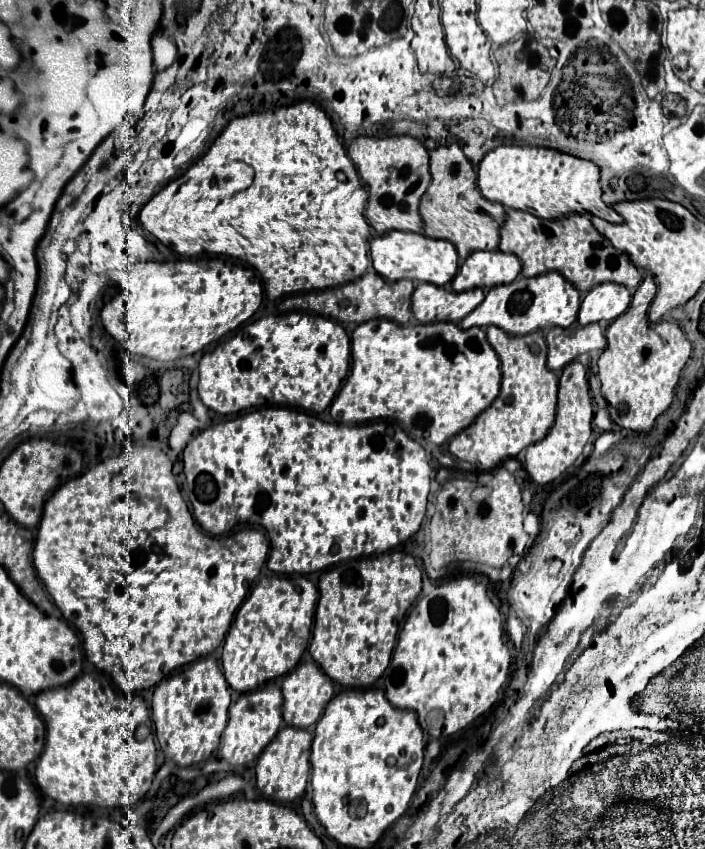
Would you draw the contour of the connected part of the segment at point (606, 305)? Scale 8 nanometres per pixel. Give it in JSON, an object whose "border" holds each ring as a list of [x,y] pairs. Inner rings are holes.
{"border":[[[600,283],[582,299],[578,323],[588,325],[594,321],[612,321],[628,309],[630,299],[632,295],[624,285]]]}

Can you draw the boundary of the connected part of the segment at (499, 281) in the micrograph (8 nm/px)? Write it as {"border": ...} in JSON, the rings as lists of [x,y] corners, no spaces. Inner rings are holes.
{"border":[[[472,251],[470,257],[460,265],[456,277],[452,279],[454,291],[468,289],[490,289],[494,285],[504,285],[516,279],[520,273],[520,259],[512,253],[502,251]]]}

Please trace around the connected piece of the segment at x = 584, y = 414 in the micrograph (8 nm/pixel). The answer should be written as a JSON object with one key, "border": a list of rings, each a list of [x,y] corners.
{"border":[[[572,361],[562,369],[562,375],[560,375],[558,409],[556,409],[554,425],[550,427],[544,439],[526,447],[526,471],[536,483],[546,485],[554,481],[560,473],[564,473],[576,461],[576,457],[582,453],[586,441],[592,435],[592,417],[594,417],[594,399],[590,395],[588,371],[580,361]]]}

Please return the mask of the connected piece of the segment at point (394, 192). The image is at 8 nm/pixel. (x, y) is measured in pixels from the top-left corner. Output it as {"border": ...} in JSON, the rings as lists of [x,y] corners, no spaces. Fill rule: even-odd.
{"border":[[[394,135],[394,137],[358,137],[348,147],[348,157],[352,159],[360,179],[368,187],[366,201],[366,219],[368,225],[378,233],[386,233],[392,229],[422,233],[422,217],[418,213],[420,197],[426,193],[430,185],[430,169],[428,169],[428,149],[410,135]]]}

